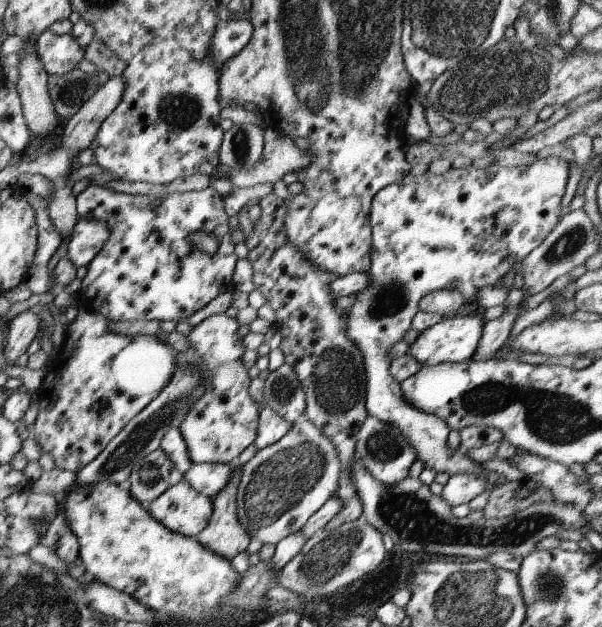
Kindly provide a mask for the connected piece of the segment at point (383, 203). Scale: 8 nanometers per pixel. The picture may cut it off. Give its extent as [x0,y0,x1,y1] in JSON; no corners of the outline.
[345,156,569,489]

